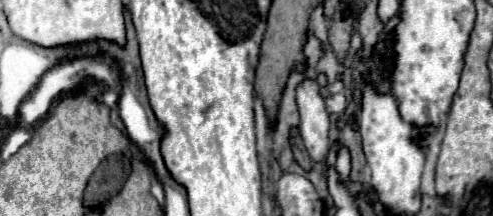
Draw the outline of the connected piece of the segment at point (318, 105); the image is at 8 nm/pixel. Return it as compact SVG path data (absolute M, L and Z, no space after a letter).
M305 80L297 88L297 106L301 114L301 136L313 162L327 164L329 150L329 114L315 80Z

